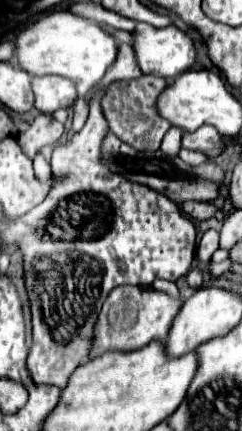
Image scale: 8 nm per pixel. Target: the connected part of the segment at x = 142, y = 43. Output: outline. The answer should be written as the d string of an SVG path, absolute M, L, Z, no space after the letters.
M136 23L136 31L134 31L136 43L134 43L134 51L140 63L140 69L146 75L156 75L156 77L164 77L164 79L174 79L178 75L182 75L184 71L188 71L194 63L196 63L196 45L190 39L190 35L174 25L156 29L148 23Z

